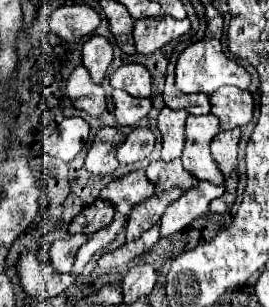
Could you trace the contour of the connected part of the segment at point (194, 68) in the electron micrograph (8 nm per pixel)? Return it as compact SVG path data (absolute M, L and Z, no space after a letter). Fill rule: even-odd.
M215 37L213 39L203 39L203 41L197 41L189 47L185 47L181 53L179 53L179 59L177 59L177 67L175 67L175 87L181 91L181 93L215 93L219 87L223 85L233 85L237 89L247 89L251 83L251 77L249 73L237 65L231 55L221 49L221 45L215 43Z

